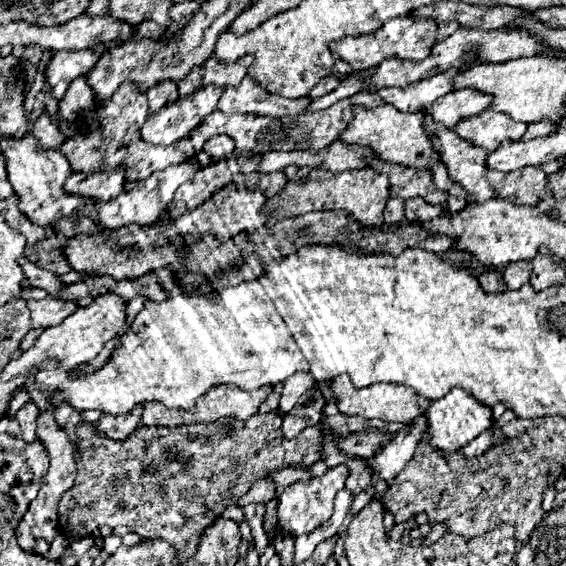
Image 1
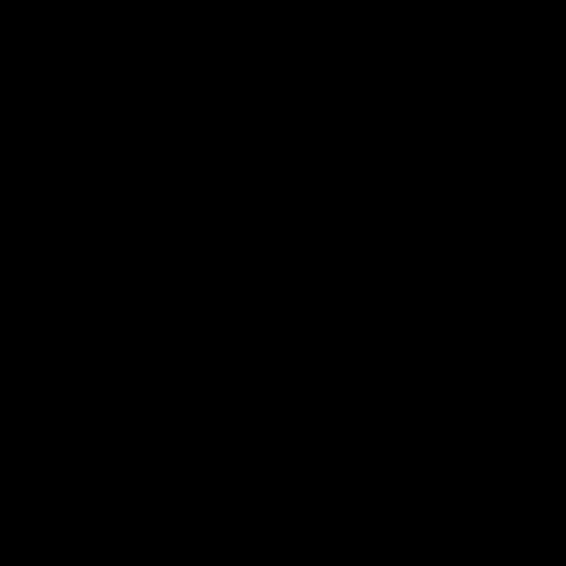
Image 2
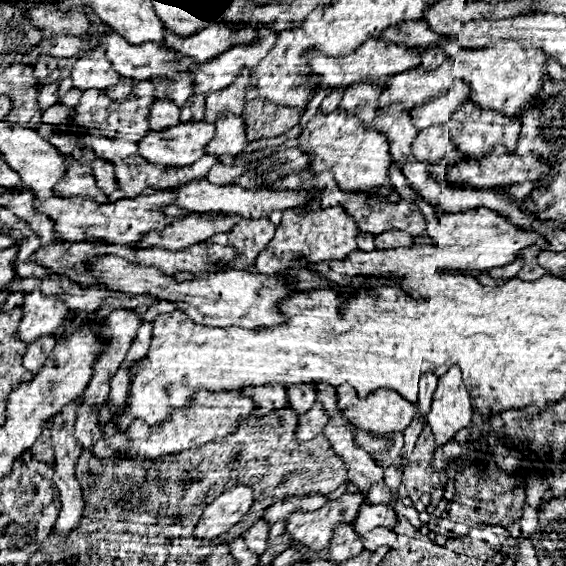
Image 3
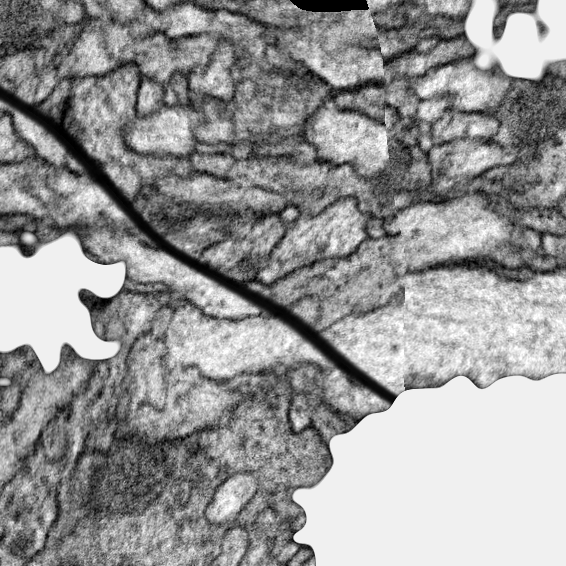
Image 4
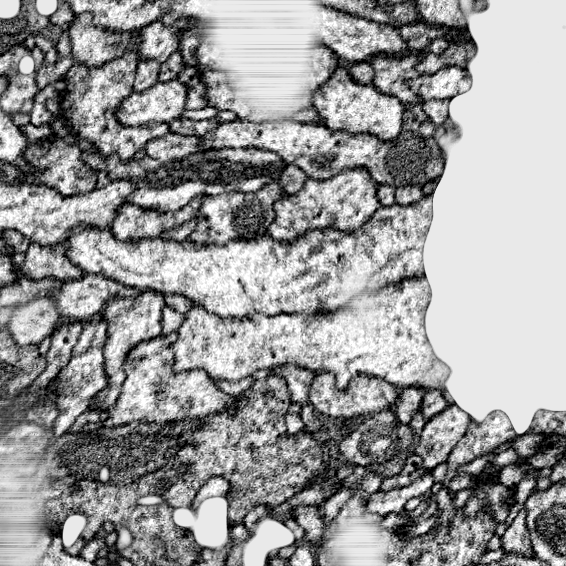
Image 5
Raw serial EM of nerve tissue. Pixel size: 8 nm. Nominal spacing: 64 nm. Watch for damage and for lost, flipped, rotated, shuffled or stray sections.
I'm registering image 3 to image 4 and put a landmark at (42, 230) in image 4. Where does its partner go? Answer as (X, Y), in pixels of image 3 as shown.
(28, 250)

